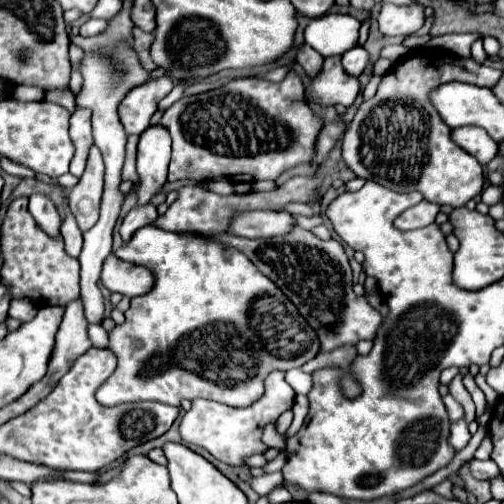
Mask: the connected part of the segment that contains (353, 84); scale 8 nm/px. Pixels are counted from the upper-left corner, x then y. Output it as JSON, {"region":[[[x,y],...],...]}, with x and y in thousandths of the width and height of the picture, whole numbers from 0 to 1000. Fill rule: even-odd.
{"region":[[[647,113],[635,145],[615,157],[603,196],[611,204],[631,204],[639,212],[651,208],[694,212],[706,200],[710,185],[714,185],[710,153],[698,153],[683,141],[675,113]]]}

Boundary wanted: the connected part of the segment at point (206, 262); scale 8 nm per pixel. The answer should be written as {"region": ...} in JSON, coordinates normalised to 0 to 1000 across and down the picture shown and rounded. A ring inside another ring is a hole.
{"region":[[[294,446],[270,458],[258,482],[242,486],[230,506],[266,526],[298,530],[310,546],[310,569],[290,585],[266,589],[258,613],[246,621],[250,641],[230,645],[218,657],[218,692],[234,712],[234,728],[190,780],[190,792],[202,804],[218,808],[258,796],[317,796],[353,808],[357,792],[401,788],[460,808],[492,808],[524,784],[524,752],[540,736],[599,728],[635,692],[627,661],[591,621],[583,601],[571,597],[567,585],[464,490],[444,490],[409,466],[353,466],[310,446]],[[472,665],[488,673],[488,685],[440,685],[472,681]]]}

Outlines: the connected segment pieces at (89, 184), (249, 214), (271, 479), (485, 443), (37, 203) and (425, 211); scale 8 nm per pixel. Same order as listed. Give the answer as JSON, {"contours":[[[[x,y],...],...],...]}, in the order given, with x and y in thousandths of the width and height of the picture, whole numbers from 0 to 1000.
{"contours":[[[[190,292],[179,296],[175,327],[167,347],[159,351],[155,367],[139,379],[139,419],[147,423],[155,450],[163,458],[175,458],[190,446],[190,435],[198,427],[198,391],[202,391],[202,367],[206,367],[206,323],[202,308]]],[[[488,419],[472,423],[464,431],[464,442],[456,450],[460,466],[492,470],[492,474],[516,474],[516,470],[556,470],[571,466],[587,450],[587,435],[579,423],[556,419]]],[[[548,935],[548,938],[536,938],[536,942],[524,938],[516,946],[500,946],[500,970],[512,982],[532,982],[552,962],[560,962],[560,935]]],[[[966,857],[964,867],[956,875],[948,891],[944,891],[944,899],[940,899],[940,907],[944,907],[944,911],[970,911],[976,891],[978,891],[978,881],[976,881],[974,865],[970,857]]],[[[63,387],[60,391],[60,423],[63,423],[63,431],[75,442],[75,450],[87,462],[95,462],[103,470],[115,470],[119,466],[123,435],[119,435],[107,403],[91,387]]],[[[833,399],[829,407],[806,415],[806,419],[782,438],[782,446],[786,446],[786,454],[794,454],[794,458],[833,454],[833,450],[845,450],[845,446],[861,442],[869,419],[873,419],[869,407],[849,403],[849,399]]]]}

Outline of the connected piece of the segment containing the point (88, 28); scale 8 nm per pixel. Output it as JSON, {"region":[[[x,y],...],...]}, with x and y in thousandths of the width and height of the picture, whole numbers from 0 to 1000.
{"region":[[[179,38],[179,42],[171,42],[163,54],[159,54],[159,69],[163,73],[183,73],[183,69],[194,69],[194,65],[202,65],[206,58],[210,58],[210,42],[206,38]]]}

